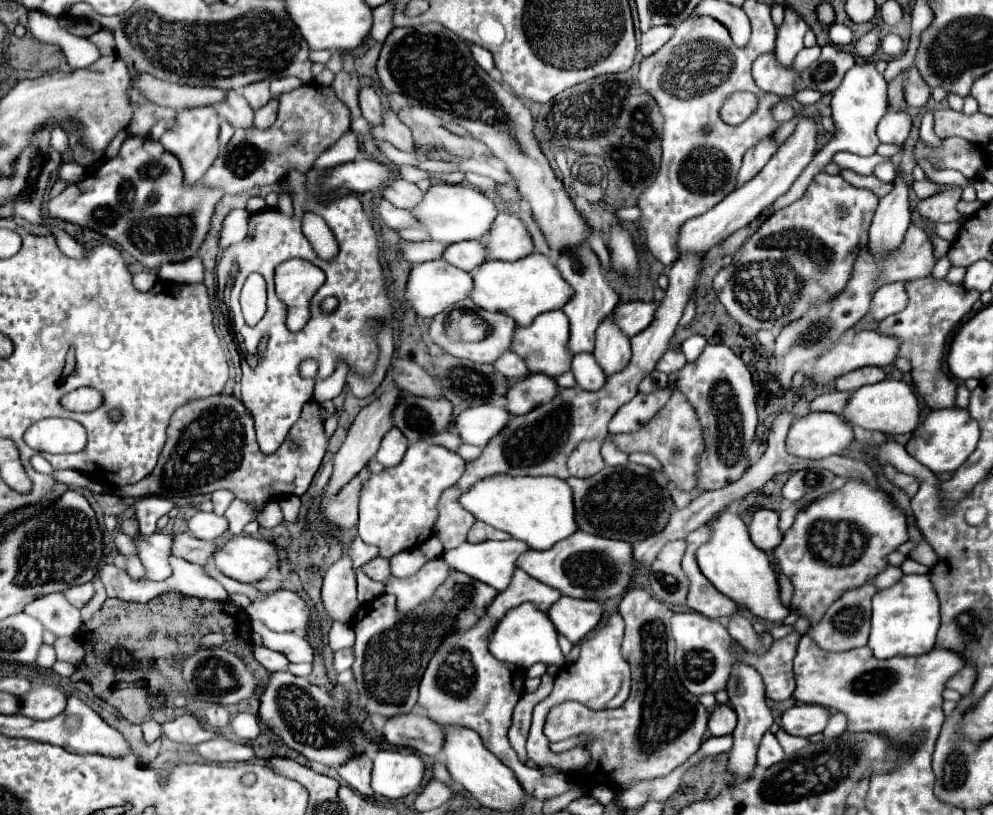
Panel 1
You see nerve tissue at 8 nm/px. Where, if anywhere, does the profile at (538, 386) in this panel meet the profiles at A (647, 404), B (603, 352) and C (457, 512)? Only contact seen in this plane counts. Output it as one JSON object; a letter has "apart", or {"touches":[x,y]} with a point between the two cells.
{"A":"apart","B":"apart","C":{"touches":[538,406]}}

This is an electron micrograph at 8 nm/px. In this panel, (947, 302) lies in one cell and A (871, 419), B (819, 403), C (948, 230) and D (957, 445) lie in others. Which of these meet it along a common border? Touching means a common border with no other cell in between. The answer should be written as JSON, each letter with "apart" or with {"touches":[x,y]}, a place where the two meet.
{"A":{"touches":[917,395]},"B":"apart","C":"apart","D":{"touches":[944,407]}}

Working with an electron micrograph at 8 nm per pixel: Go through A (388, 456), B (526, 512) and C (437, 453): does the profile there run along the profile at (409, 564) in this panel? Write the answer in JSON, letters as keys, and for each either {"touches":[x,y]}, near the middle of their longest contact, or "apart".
{"A":"apart","B":"apart","C":{"touches":[404,550]}}

